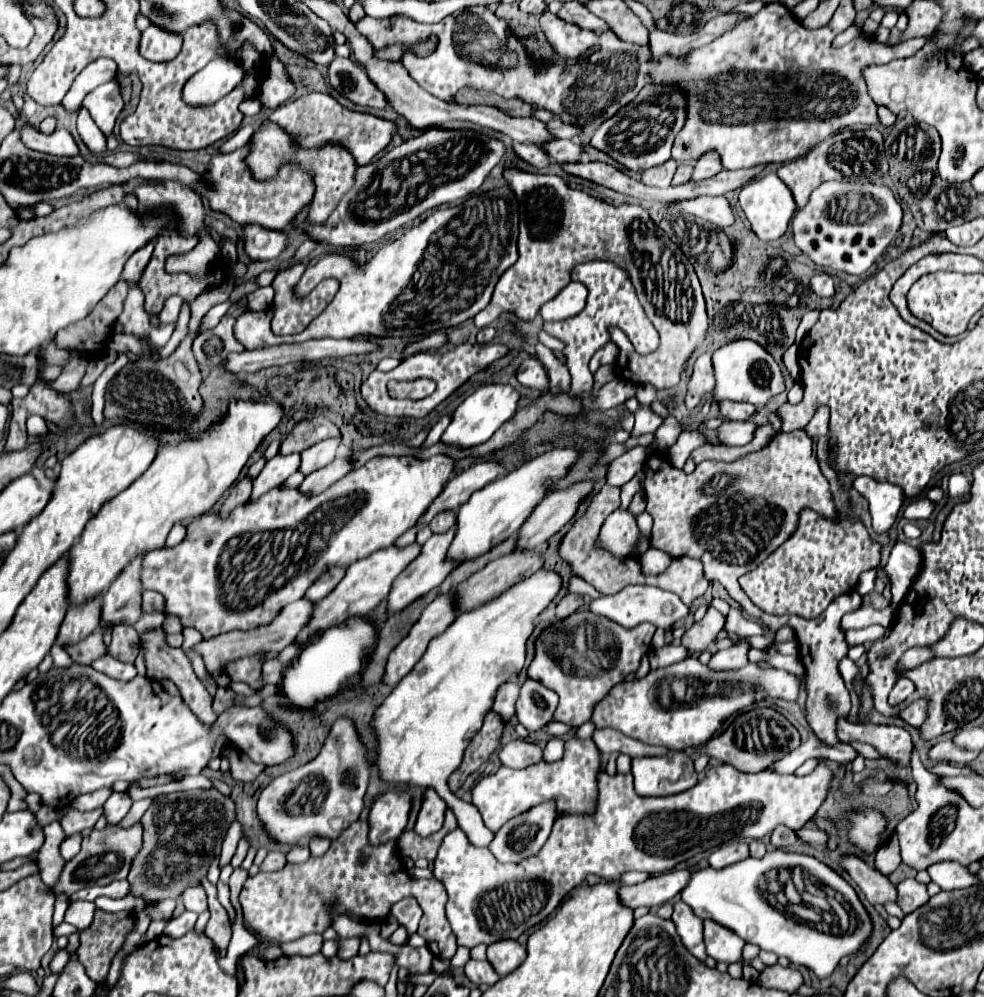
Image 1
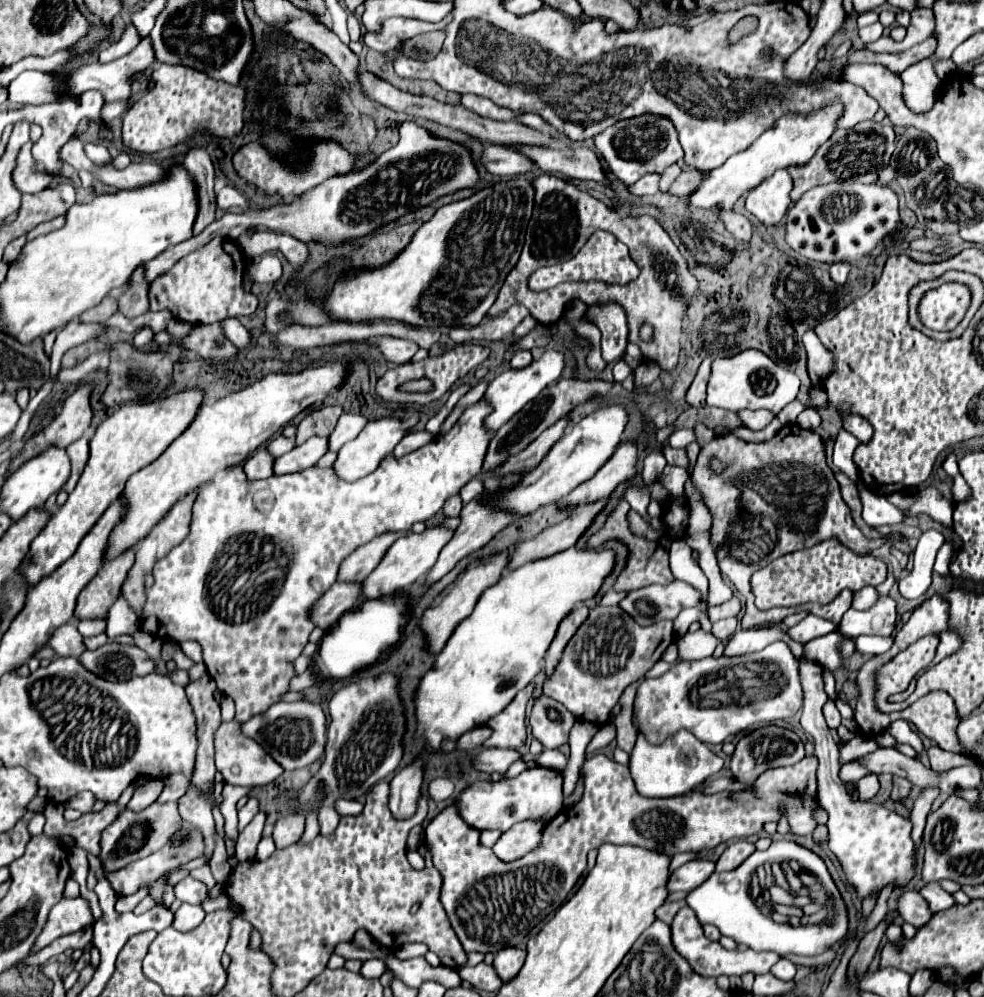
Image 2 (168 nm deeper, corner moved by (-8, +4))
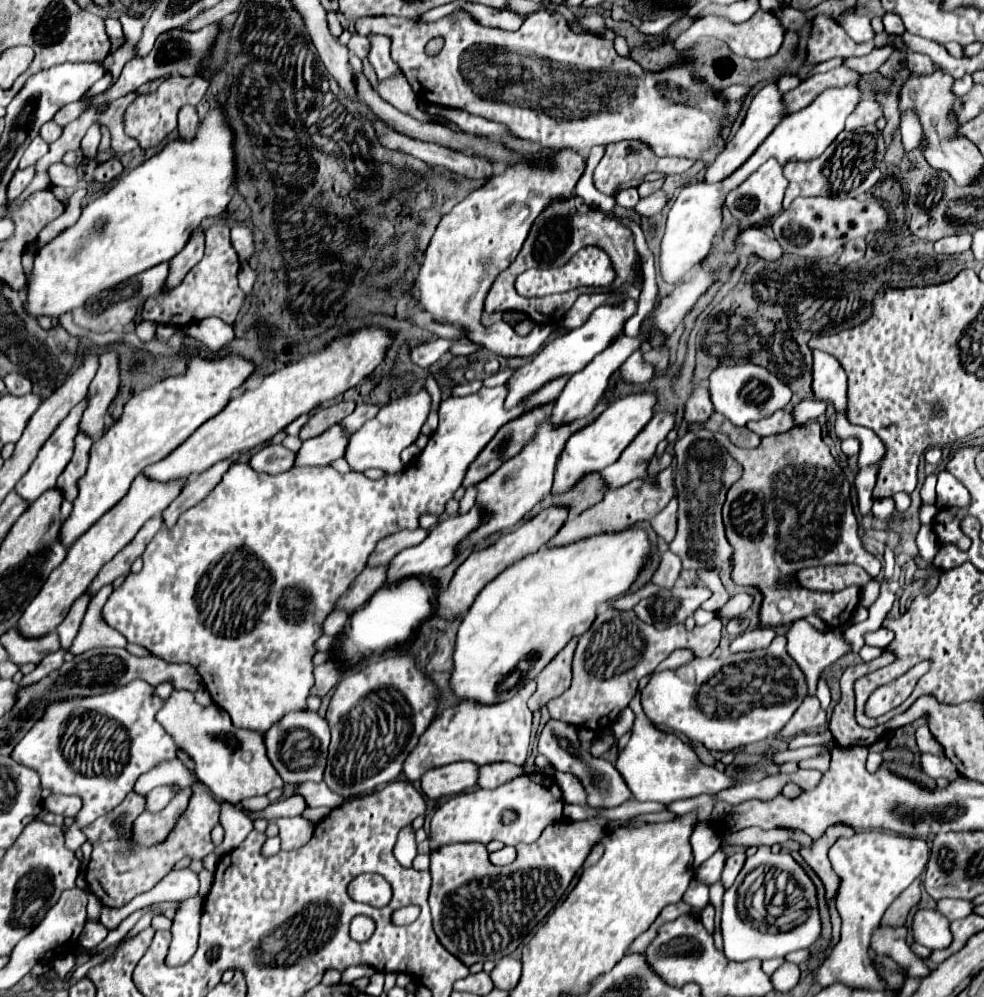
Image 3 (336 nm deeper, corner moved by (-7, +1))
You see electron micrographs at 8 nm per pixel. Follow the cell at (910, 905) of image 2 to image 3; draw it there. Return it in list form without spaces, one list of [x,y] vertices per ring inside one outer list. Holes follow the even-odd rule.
[[[917,908],[913,914],[911,930],[913,930],[915,942],[927,946],[929,950],[947,948],[951,944],[949,920],[945,920],[945,916],[941,916],[935,910]]]

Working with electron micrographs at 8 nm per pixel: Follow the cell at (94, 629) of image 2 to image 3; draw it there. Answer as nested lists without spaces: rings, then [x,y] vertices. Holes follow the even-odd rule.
[[[69,649],[59,650],[57,652],[48,654],[43,660],[37,665],[34,671],[24,675],[22,680],[19,682],[21,686],[26,687],[30,683],[36,683],[45,676],[48,676],[51,672],[59,669],[64,663],[64,655],[69,652]]]

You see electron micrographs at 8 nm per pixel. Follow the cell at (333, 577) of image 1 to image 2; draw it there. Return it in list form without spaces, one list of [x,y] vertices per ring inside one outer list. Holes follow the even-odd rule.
[[[382,533],[374,541],[358,547],[350,557],[346,557],[346,561],[342,561],[338,581],[364,581],[372,569],[378,567],[392,543],[402,535],[406,533]]]

